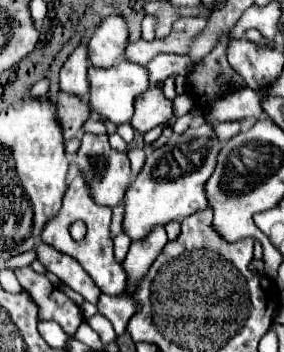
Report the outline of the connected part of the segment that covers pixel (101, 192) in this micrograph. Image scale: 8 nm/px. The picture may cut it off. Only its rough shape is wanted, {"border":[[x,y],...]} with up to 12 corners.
{"border":[[83,134],[79,172],[103,206],[123,202],[129,158],[107,134]]}

